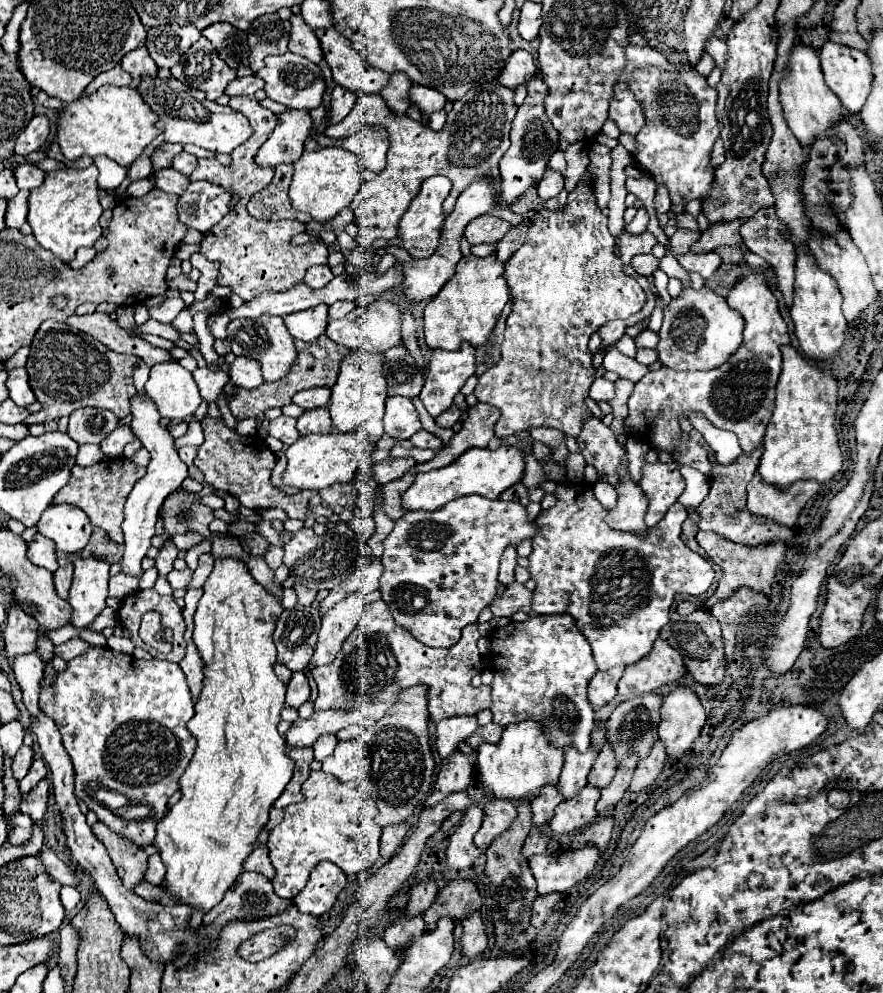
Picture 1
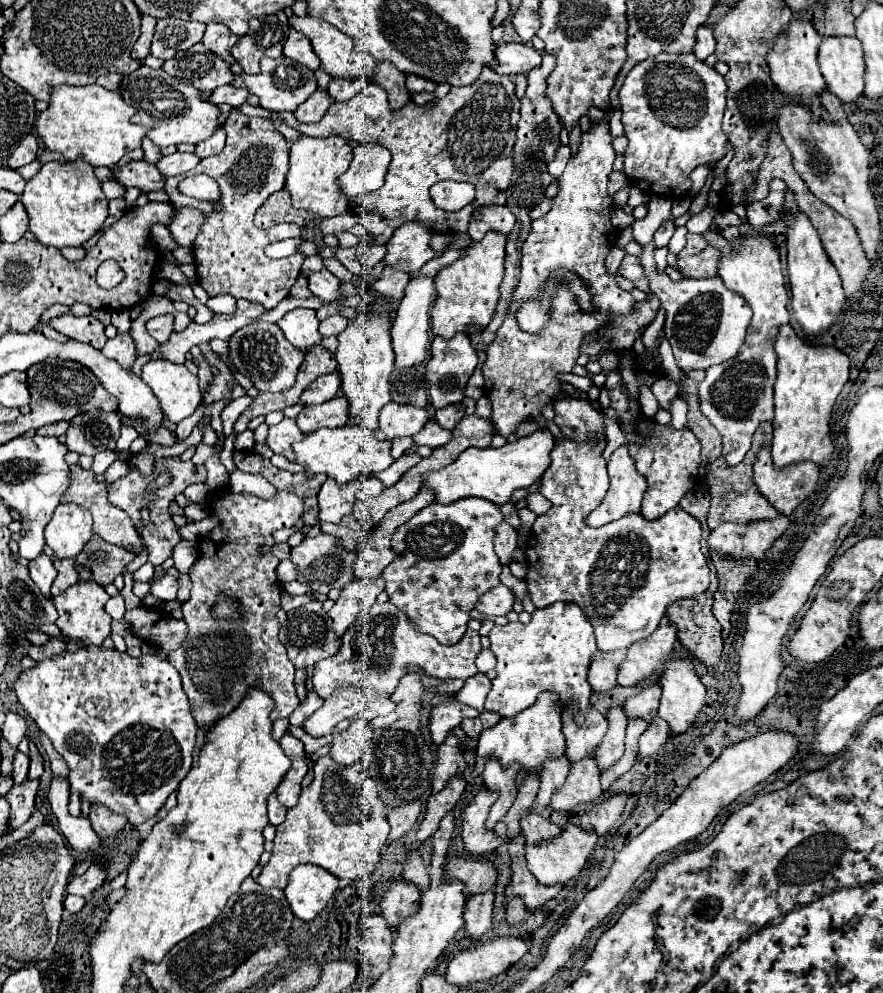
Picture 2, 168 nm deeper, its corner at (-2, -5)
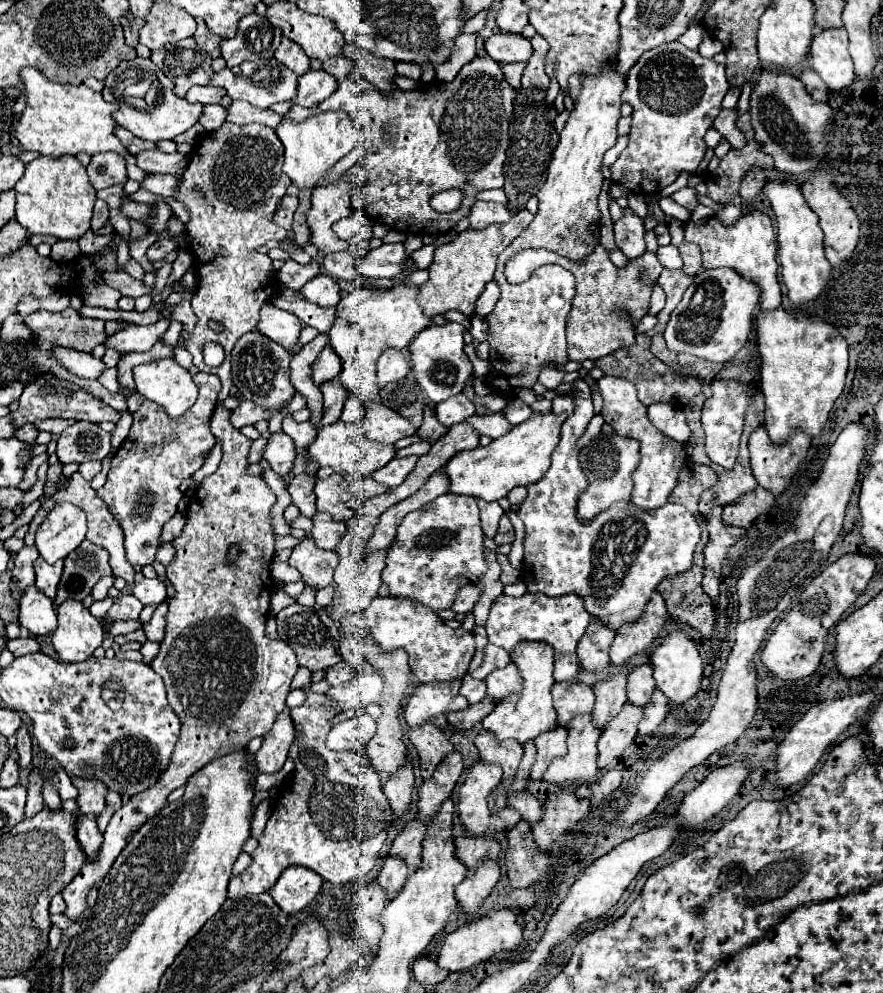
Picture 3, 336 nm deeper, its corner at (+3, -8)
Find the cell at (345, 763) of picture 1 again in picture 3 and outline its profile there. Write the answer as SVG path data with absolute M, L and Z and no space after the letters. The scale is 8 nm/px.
M361 712L353 718L347 718L331 726L327 734L327 748L331 750L365 748L373 736L375 736L375 720L369 714Z

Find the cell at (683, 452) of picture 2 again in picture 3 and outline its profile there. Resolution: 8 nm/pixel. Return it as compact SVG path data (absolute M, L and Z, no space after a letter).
M603 376L597 382L597 388L601 392L603 398L603 410L601 416L605 418L605 422L609 420L609 424L613 426L613 430L619 436L627 436L627 438L635 438L641 442L641 460L639 466L633 474L633 492L631 492L631 502L635 502L637 506L651 510L657 506L663 506L667 502L667 496L671 494L671 490L677 484L677 474L685 462L685 446L671 440L669 436L663 436L647 418L647 408L645 404L641 404L637 400L637 388L631 380L625 378L615 378L615 376Z

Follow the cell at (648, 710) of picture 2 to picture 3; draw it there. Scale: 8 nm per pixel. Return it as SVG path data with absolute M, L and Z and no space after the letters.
M641 664L629 674L627 682L627 698L635 706L645 706L651 700L651 694L655 690L655 680L653 680L653 670L651 664Z

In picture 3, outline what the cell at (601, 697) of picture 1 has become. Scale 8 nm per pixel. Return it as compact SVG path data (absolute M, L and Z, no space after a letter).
M591 618L583 638L577 642L577 656L585 670L609 670L609 646L615 630L603 626L599 618Z

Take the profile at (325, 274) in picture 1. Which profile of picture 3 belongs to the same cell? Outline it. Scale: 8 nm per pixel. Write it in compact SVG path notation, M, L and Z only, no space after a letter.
M319 274L313 280L309 280L301 288L301 294L305 296L305 300L309 300L309 302L313 302L317 306L323 306L323 308L335 306L341 300L339 284L333 278L325 276L325 274Z

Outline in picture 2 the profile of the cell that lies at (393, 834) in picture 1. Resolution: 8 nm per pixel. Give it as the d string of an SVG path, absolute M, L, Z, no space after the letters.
M412 801L412 803L406 803L402 807L390 809L386 815L388 825L390 825L388 839L396 841L396 839L404 837L412 829L412 825L416 823L418 815L420 815L420 801Z

